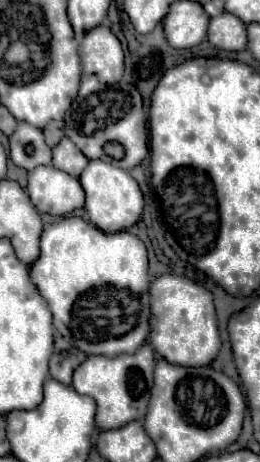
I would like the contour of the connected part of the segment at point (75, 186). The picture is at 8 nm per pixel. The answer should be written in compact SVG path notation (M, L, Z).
M39 165L29 173L27 193L39 213L55 217L67 215L85 205L85 193L79 179L61 173L61 169L55 169L53 165Z

